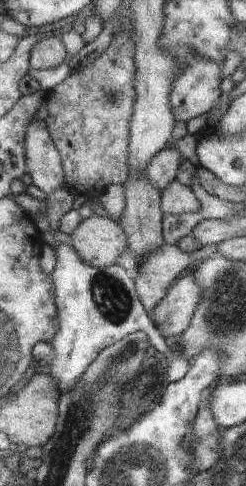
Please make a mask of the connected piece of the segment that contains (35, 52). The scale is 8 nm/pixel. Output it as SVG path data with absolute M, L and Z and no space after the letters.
M60 34L41 36L30 54L31 69L48 69L67 63L66 48L60 38Z

